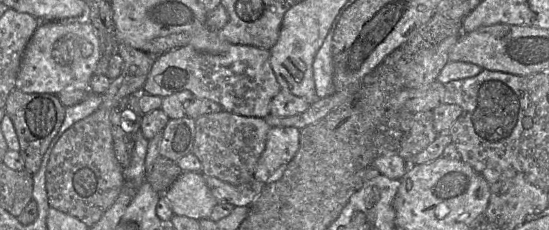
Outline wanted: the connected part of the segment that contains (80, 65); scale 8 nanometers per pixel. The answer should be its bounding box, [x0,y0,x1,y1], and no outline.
[16,19,100,95]

